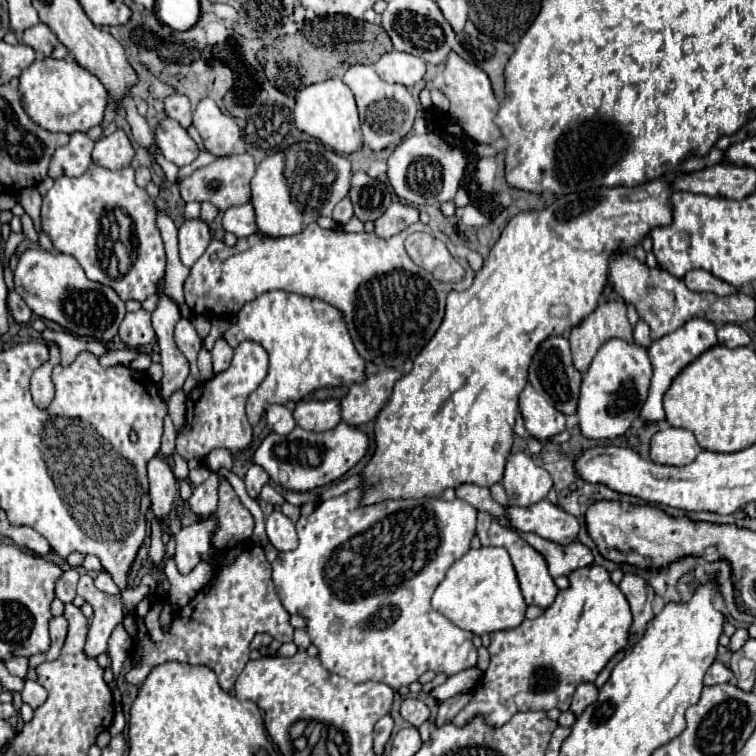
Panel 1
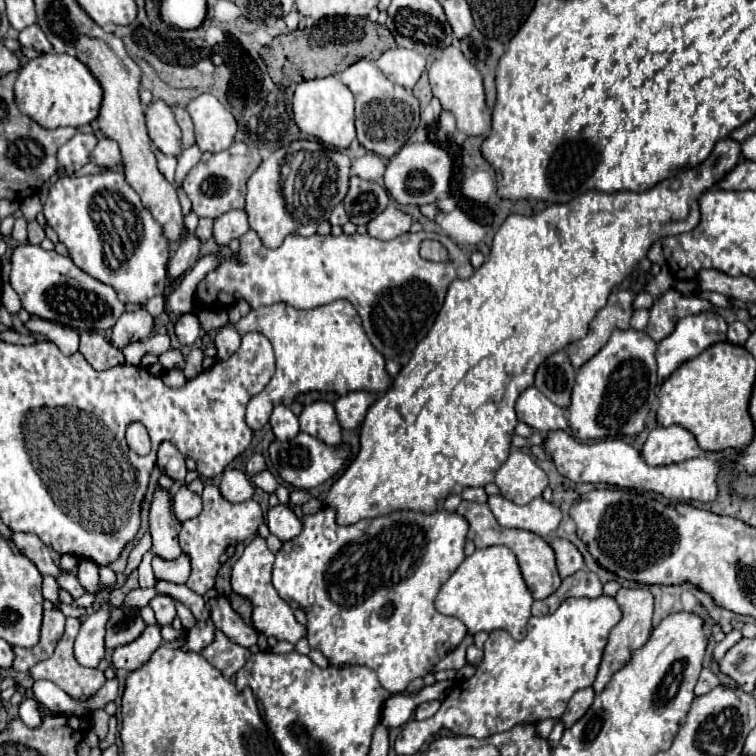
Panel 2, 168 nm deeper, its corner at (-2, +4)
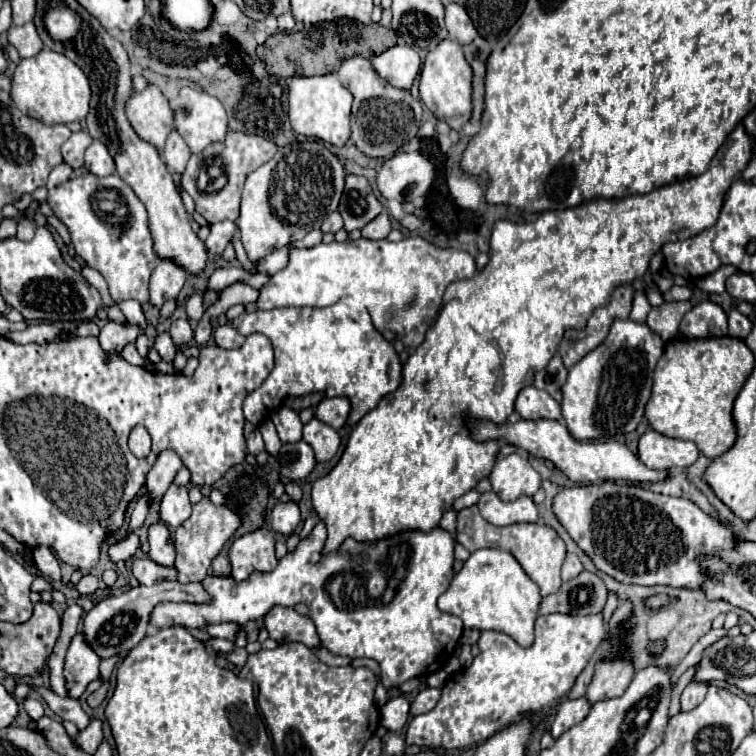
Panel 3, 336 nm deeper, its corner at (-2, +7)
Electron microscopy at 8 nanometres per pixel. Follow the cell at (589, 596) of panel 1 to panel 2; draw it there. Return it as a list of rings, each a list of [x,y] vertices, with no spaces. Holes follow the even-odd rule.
[[[601,595],[601,599],[565,599],[553,615],[531,617],[523,641],[515,641],[501,629],[491,631],[483,645],[483,661],[477,665],[477,673],[453,685],[435,717],[427,721],[411,719],[403,725],[395,741],[397,755],[417,753],[441,729],[449,729],[455,735],[487,739],[519,723],[537,723],[549,717],[559,719],[571,695],[593,685],[609,631],[619,619],[621,609],[617,601]]]

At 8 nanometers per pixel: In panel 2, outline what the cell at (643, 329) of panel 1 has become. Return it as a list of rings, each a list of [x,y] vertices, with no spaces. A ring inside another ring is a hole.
[[[635,309],[633,317],[631,317],[631,327],[637,331],[643,331],[647,327],[649,321],[649,311],[647,309]]]

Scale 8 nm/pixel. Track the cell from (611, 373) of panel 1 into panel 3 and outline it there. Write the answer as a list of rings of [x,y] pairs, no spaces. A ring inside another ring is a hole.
[[[615,320],[605,342],[569,370],[561,410],[571,436],[575,440],[607,440],[633,432],[645,414],[653,390],[653,368],[663,352],[665,342],[647,324]]]

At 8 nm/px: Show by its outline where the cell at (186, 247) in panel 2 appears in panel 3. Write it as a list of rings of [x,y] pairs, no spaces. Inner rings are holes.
[[[169,258],[161,260],[151,274],[151,284],[149,284],[151,304],[161,308],[161,304],[165,300],[177,298],[187,276],[189,276],[189,272],[185,272],[185,268],[181,268],[177,262],[173,262]]]

